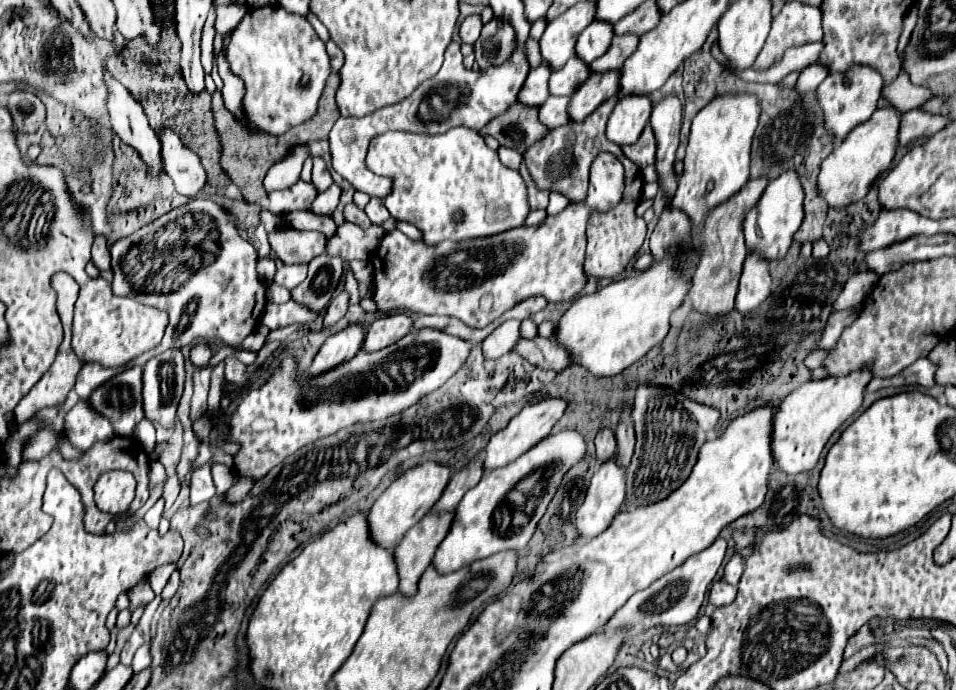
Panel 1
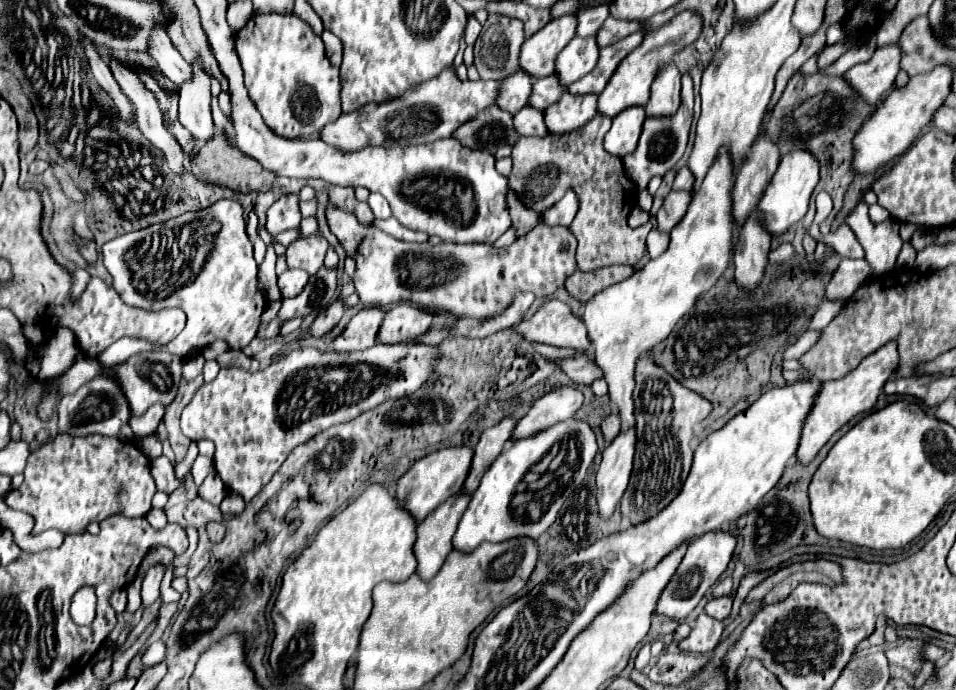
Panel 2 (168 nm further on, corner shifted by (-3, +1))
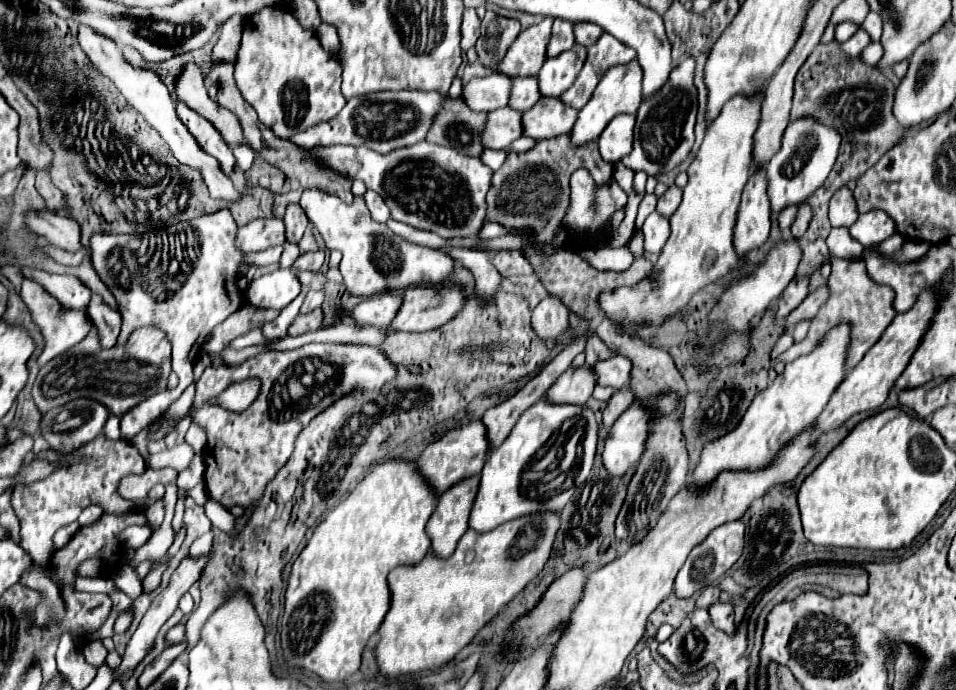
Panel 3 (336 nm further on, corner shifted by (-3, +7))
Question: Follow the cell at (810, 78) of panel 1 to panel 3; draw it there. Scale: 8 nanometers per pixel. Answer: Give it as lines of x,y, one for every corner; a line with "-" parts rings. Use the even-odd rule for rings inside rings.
871,42
871,44
859,54
861,62
865,62
867,66
875,66
875,62
879,62
881,56
883,56
883,46
881,46
879,42

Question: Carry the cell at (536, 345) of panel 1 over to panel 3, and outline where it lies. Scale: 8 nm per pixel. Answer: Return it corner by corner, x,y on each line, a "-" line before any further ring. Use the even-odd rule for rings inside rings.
615,354
613,358
599,360
593,366
593,370
597,374
597,384
601,384
601,386
613,386
613,388
623,388
629,382
631,362
625,356

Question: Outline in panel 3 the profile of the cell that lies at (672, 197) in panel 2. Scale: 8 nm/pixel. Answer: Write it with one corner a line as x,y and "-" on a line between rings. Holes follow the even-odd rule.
669,186
667,192
665,192
665,194
659,198
659,202
657,202
657,212
659,212
661,216
669,218
669,216
677,210
677,206
679,206
679,202
681,202
681,194
683,194
681,188

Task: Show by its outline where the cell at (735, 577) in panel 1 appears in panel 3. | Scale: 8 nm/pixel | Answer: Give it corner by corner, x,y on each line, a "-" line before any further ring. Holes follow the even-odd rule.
709,586
701,592
701,596
697,598
697,606
701,608
709,608
711,604
715,604
719,600
719,588
717,586

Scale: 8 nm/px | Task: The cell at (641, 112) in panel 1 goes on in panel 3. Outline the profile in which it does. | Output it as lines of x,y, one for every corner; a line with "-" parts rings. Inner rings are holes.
635,114
615,116
599,136
599,152
607,162
619,162
631,152

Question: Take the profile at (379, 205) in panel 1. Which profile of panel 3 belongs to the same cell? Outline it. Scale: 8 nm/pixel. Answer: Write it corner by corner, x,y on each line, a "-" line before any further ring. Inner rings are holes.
367,190
365,192
365,202
367,202
367,208
371,212
371,216
377,220
377,222
387,222
389,220
389,208
387,204
383,202
383,198
379,194
375,194
373,190

